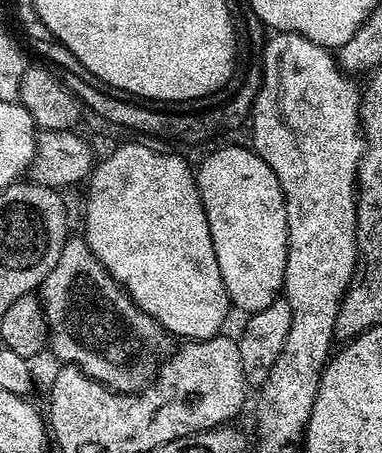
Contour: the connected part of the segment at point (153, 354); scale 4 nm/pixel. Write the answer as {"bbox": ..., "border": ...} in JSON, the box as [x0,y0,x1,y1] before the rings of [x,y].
{"bbox":[40,236,172,394],"border":[[[74,236],[67,237],[64,248],[60,252],[60,260],[56,260],[56,268],[52,268],[52,272],[48,272],[48,276],[40,287],[40,301],[42,304],[42,315],[46,317],[46,328],[48,331],[48,350],[54,353],[59,363],[67,366],[75,366],[77,370],[82,370],[92,380],[96,380],[102,386],[114,391],[115,394],[140,394],[147,386],[151,385],[157,379],[159,369],[163,362],[167,361],[168,355],[171,353],[172,343],[171,335],[152,316],[148,316],[145,312],[130,299],[124,287],[114,279],[113,276],[106,271],[104,264],[100,264],[100,260],[96,260],[96,256],[92,252],[92,248],[88,248],[85,237]]]}

